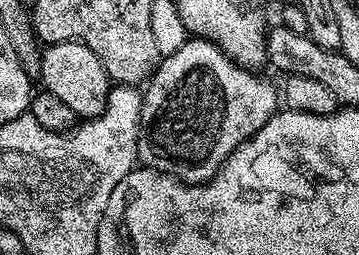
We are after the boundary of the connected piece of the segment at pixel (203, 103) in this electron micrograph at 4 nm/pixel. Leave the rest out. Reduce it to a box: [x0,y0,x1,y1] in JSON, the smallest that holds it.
[138,38,281,184]

